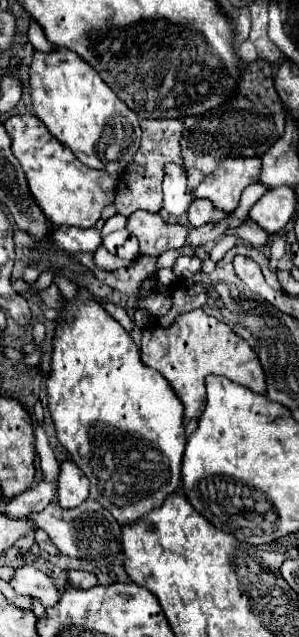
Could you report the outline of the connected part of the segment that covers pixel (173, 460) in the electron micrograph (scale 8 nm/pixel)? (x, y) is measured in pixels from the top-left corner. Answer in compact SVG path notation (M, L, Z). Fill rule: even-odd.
M81 291L75 303L67 303L61 311L61 319L63 323L57 325L53 339L51 373L47 379L49 413L57 429L57 439L69 451L75 465L87 475L91 483L89 499L109 509L117 523L133 523L145 513L159 509L165 499L179 489L179 463L187 443L183 405L171 387L167 387L167 379L163 379L159 371L143 365L129 333L105 313L89 291Z

